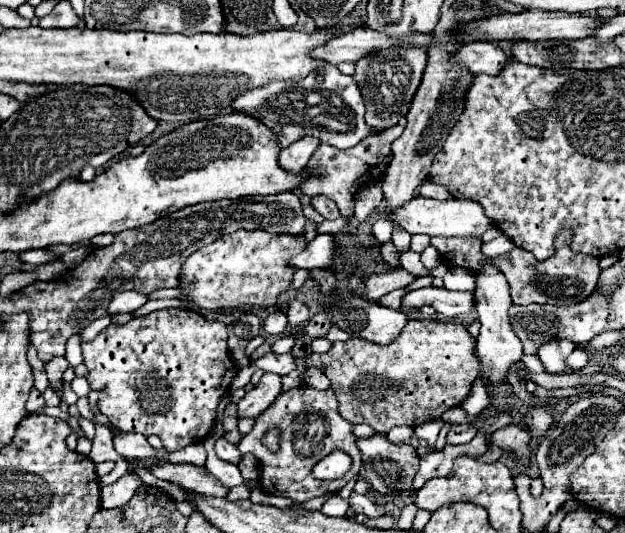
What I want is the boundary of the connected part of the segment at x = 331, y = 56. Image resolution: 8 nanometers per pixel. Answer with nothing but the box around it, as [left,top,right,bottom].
[313,26,395,66]

